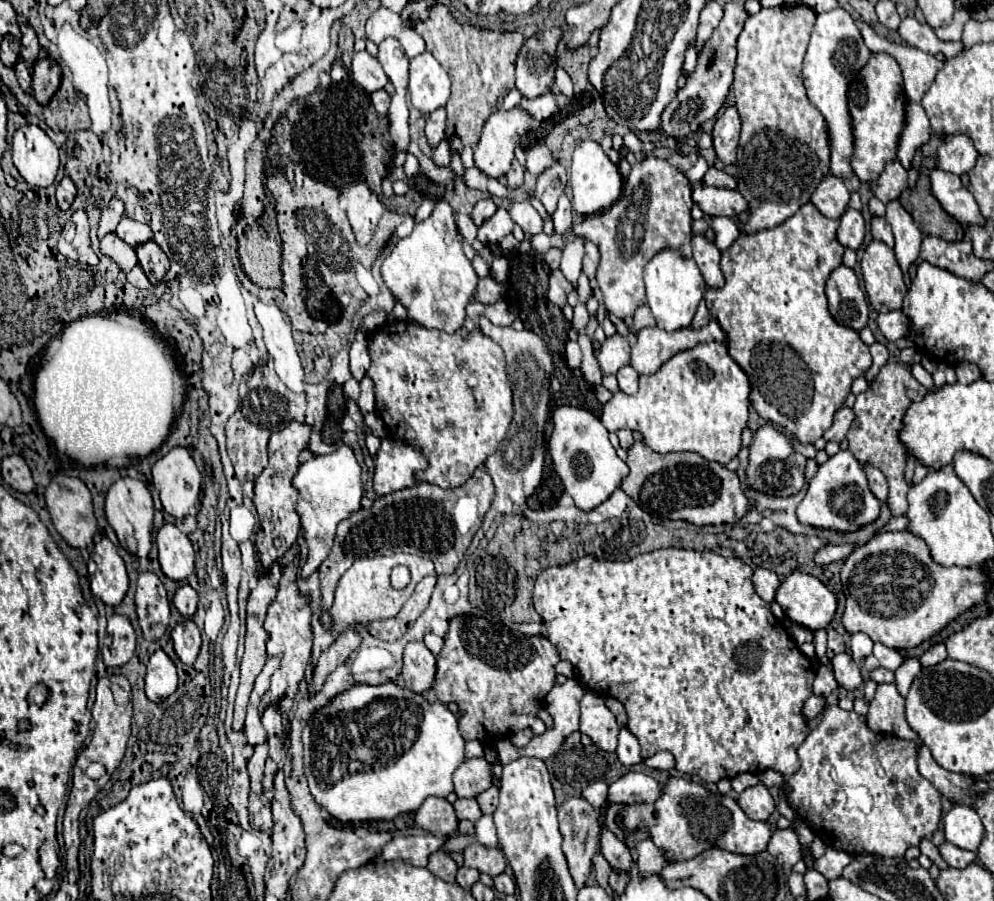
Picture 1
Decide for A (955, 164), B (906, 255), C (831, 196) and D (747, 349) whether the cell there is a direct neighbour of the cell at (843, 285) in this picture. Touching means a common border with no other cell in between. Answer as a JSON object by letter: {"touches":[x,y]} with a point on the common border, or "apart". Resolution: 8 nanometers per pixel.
{"A":"apart","B":"apart","C":"apart","D":{"touches":[828,307]}}

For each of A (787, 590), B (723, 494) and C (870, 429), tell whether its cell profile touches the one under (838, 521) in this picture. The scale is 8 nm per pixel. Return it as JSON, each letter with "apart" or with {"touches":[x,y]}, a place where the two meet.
{"A":"apart","B":"apart","C":{"touches":[855,458]}}

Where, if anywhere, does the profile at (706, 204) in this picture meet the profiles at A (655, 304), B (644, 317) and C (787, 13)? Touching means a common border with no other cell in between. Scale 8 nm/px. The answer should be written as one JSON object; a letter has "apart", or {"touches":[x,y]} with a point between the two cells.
{"A":"apart","B":"apart","C":{"touches":[744,198]}}

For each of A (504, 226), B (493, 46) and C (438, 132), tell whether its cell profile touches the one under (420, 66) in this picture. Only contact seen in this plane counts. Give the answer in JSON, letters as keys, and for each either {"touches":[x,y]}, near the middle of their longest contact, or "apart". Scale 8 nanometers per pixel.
{"A":"apart","B":{"touches":[446,72]},"C":{"touches":[435,110]}}

